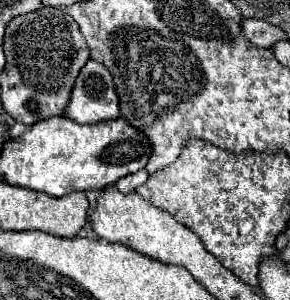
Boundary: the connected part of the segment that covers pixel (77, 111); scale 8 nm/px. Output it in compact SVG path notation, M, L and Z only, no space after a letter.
M89 60L79 74L79 80L71 92L71 104L65 112L67 118L79 124L95 124L99 120L111 120L119 116L119 94L115 92L115 82L111 72L97 60Z

